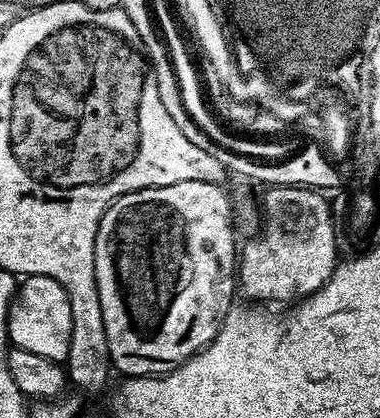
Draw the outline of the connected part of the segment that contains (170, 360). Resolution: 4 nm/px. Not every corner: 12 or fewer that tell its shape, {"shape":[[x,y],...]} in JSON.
{"shape":[[217,182],[121,195],[95,237],[111,364],[162,376],[237,295]]}

